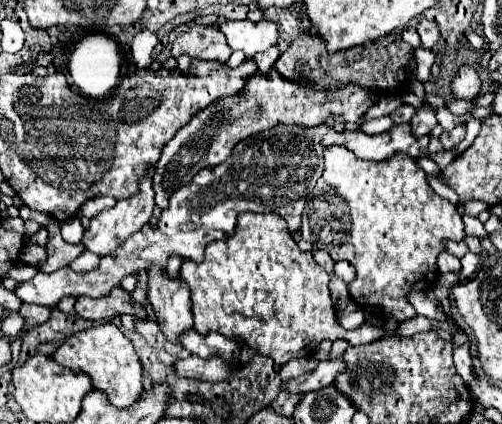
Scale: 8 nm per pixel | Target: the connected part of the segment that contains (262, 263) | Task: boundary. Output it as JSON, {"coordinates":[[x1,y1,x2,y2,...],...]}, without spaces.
{"coordinates":[[245,211,243,215,239,215,231,239,207,245,201,263,191,263,191,259,185,259,179,277,187,281,191,289,191,311,197,333,205,335,209,331,217,331,225,337,241,337,249,347,253,347,261,355,271,357,277,365,285,365,295,357,313,355,315,347,323,339,335,341,343,337,351,346,360,346,389,336,383,329,373,327,367,320,353,330,343,329,339,325,329,291,329,273,313,261,313,255,309,251,301,251,297,247,295,239,287,231,287,223,283,223,283,217,275,213]]}

